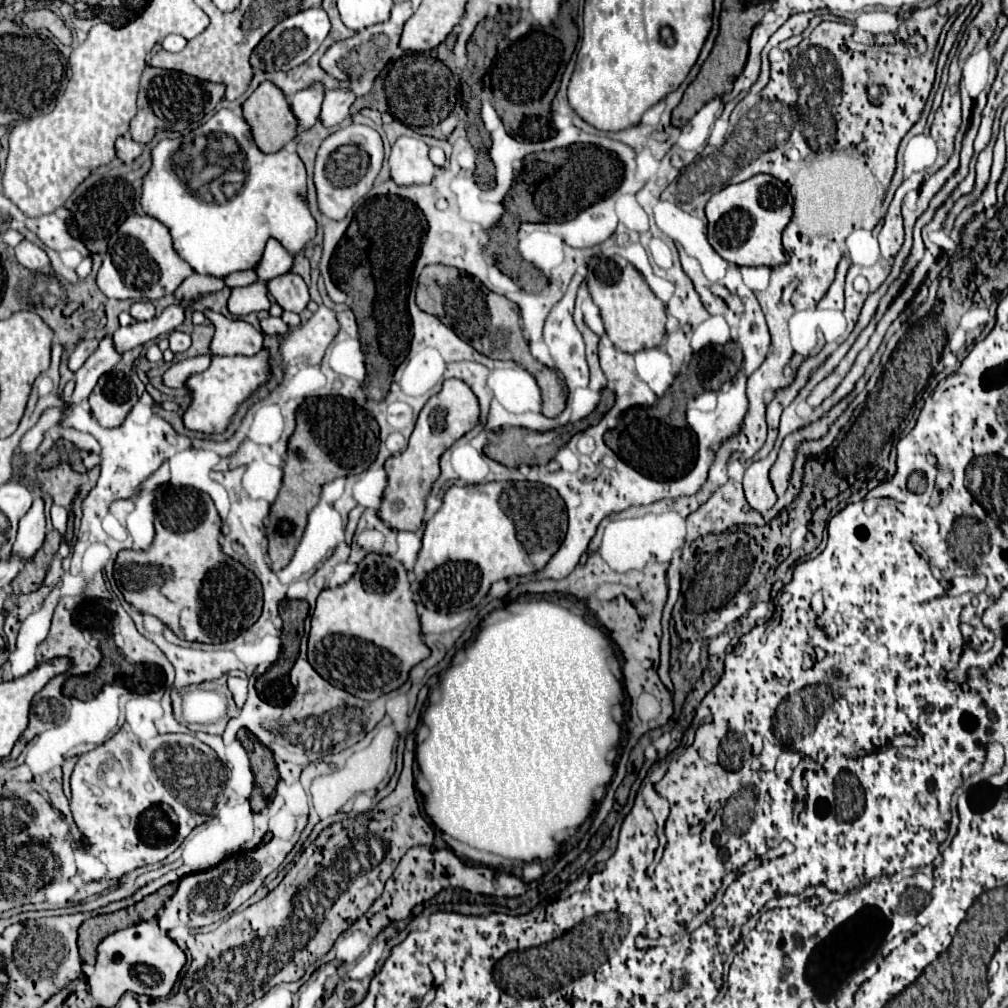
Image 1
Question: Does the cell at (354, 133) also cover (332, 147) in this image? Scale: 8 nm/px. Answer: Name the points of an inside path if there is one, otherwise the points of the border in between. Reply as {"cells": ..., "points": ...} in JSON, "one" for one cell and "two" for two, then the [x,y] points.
{"cells":"one","points":[[332,145]]}

